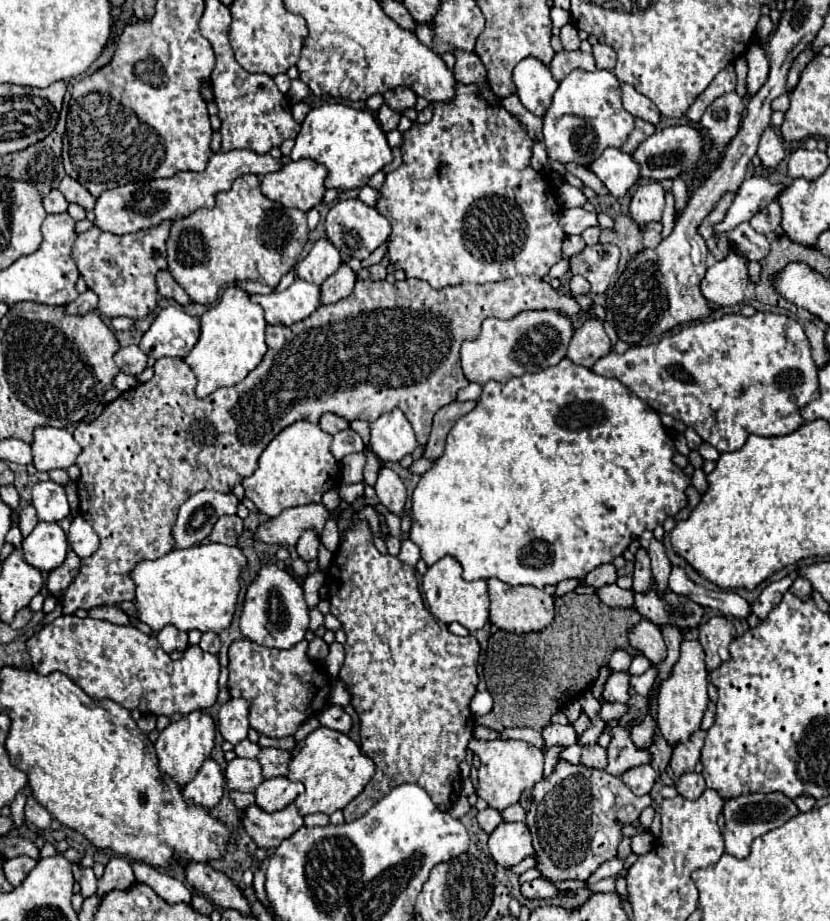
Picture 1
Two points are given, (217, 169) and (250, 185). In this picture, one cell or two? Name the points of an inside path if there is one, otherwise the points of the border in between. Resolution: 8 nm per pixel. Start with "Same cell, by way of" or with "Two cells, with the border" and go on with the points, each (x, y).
Two cells, with the border (173, 221), (190, 216), (192, 212), (200, 208), (214, 208), (216, 196), (220, 192), (230, 190), (232, 184), (240, 176), (257, 174), (261, 178)

